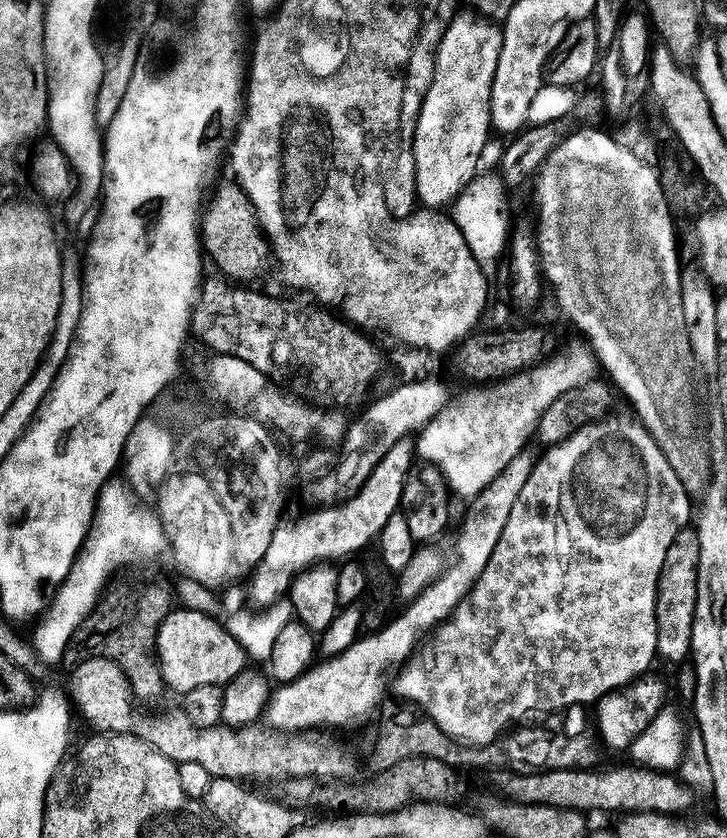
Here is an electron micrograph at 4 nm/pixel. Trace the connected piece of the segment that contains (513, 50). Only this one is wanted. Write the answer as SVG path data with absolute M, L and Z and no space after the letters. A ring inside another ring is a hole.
M566 18L556 22L542 22L542 20L514 20L504 21L505 37L503 50L500 52L498 70L495 72L495 82L492 87L491 116L495 133L516 136L524 132L533 117L533 102L538 92L546 84L546 62L541 48L546 48L547 55L553 55L574 30L574 23ZM530 32L531 40L526 42L524 36Z

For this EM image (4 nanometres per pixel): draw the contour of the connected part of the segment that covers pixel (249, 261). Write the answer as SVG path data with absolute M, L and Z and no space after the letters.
M239 183L224 184L216 192L212 205L202 212L202 248L217 264L219 271L228 278L240 276L243 272L252 272L260 264L266 252L266 237L260 226L250 198L240 189Z

